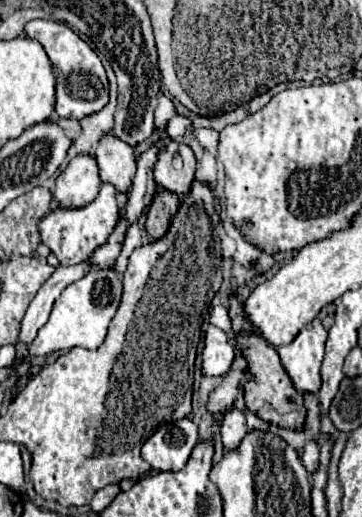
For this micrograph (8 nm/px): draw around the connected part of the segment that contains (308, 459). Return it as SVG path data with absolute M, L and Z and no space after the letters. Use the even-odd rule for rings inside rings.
M316 441L306 443L304 453L302 453L302 463L310 475L316 471L316 467L318 467L318 445L316 445Z

